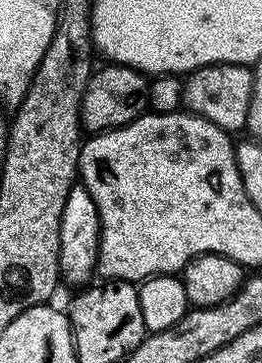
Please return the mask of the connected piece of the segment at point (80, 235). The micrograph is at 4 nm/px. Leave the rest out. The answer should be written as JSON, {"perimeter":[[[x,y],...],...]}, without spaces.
{"perimeter":[[[75,187],[64,203],[58,240],[58,266],[54,276],[56,293],[62,297],[83,298],[100,280],[103,251],[102,216],[85,187]]]}

